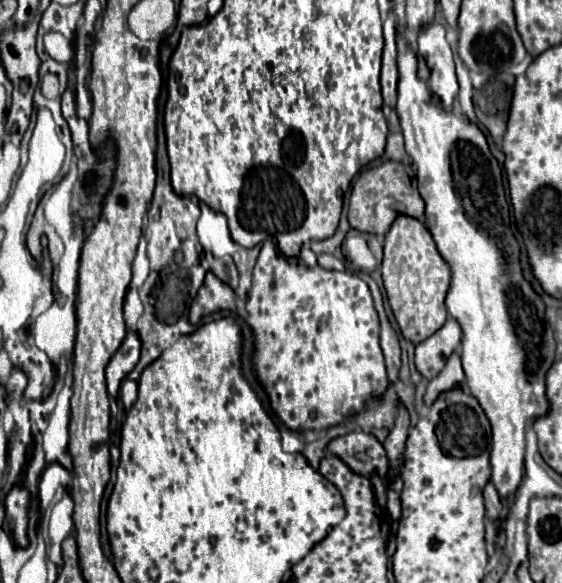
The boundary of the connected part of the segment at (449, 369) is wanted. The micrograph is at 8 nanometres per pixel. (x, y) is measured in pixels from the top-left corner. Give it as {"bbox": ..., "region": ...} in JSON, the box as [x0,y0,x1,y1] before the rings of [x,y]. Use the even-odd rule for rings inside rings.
{"bbox":[424,354,466,406],"region":[[[458,354],[450,356],[450,360],[442,368],[442,372],[428,382],[426,394],[424,394],[424,404],[432,406],[442,392],[448,392],[454,388],[462,388],[462,390],[466,388],[466,378],[464,378],[464,370],[462,370]]]}

